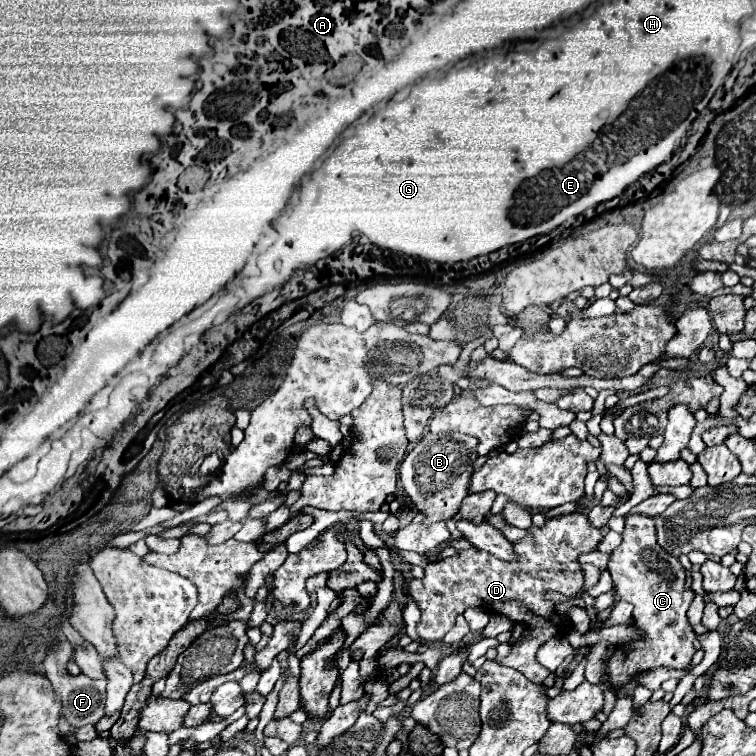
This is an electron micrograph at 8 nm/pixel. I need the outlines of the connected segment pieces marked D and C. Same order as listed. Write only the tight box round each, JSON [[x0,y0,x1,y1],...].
[[408,512,602,684],[606,514,696,690]]

